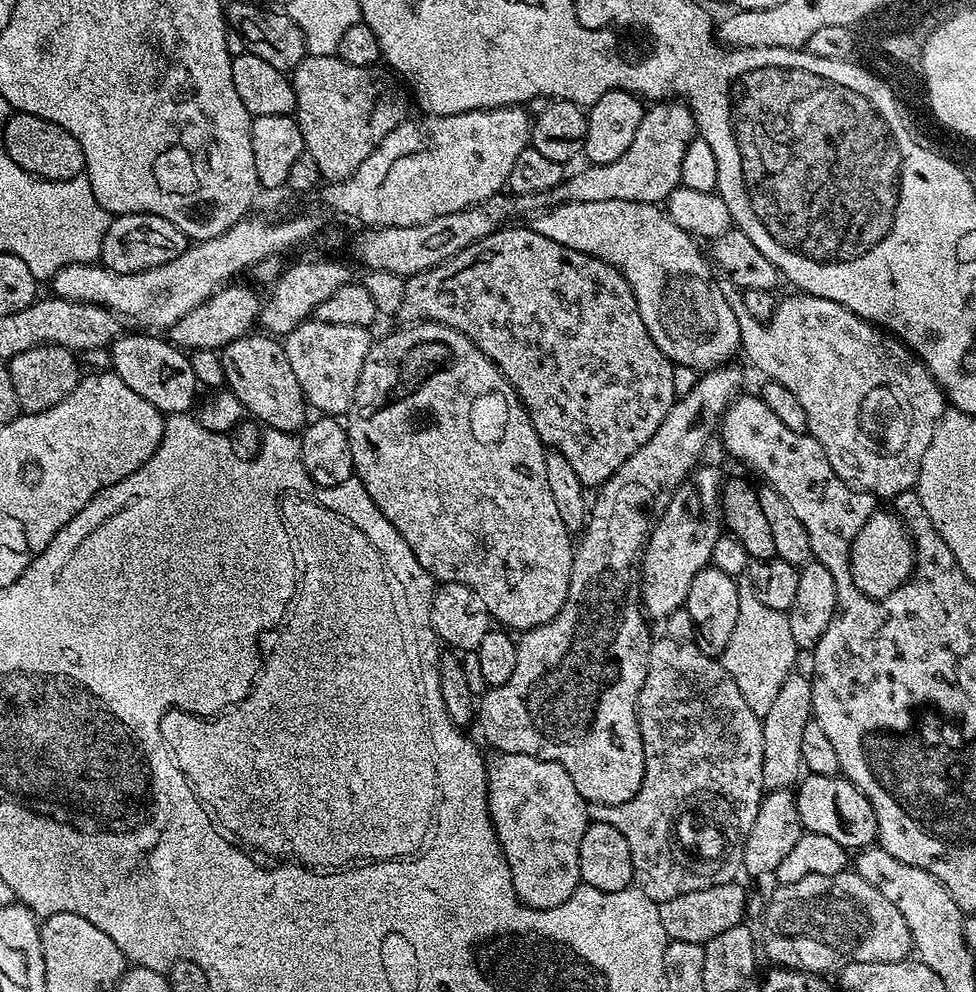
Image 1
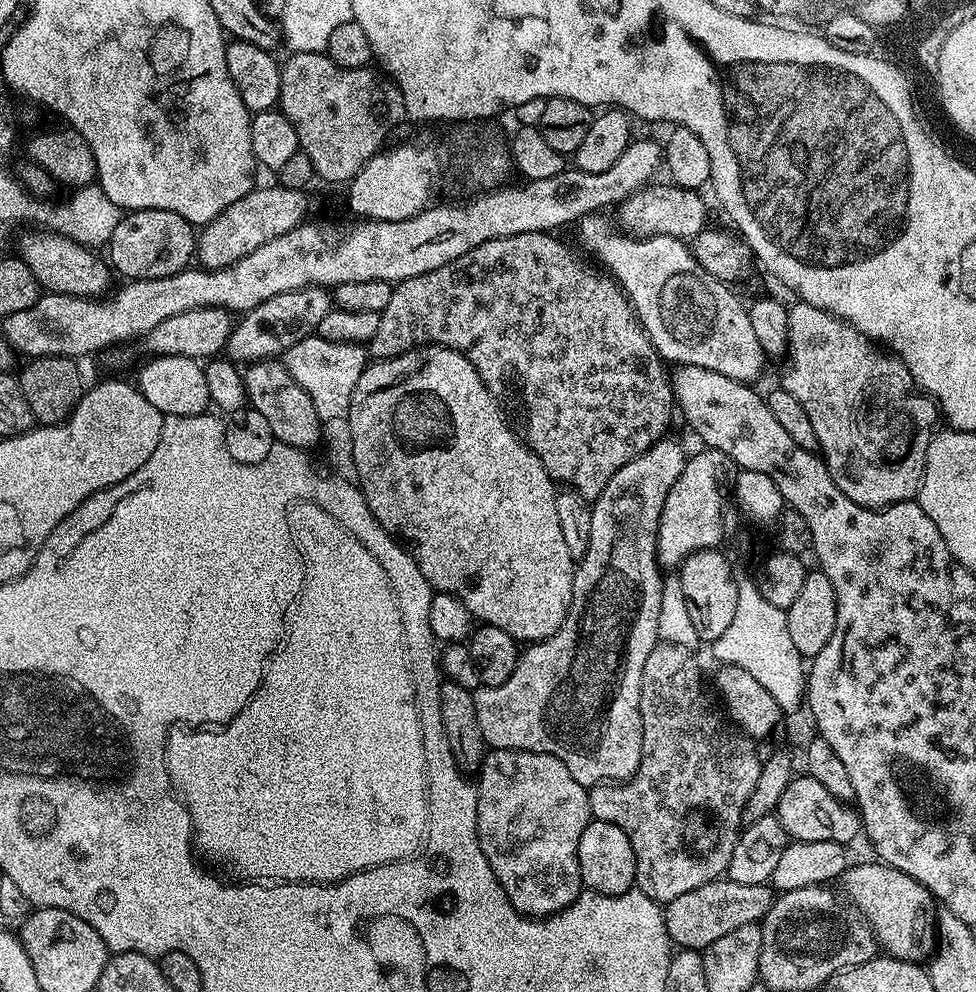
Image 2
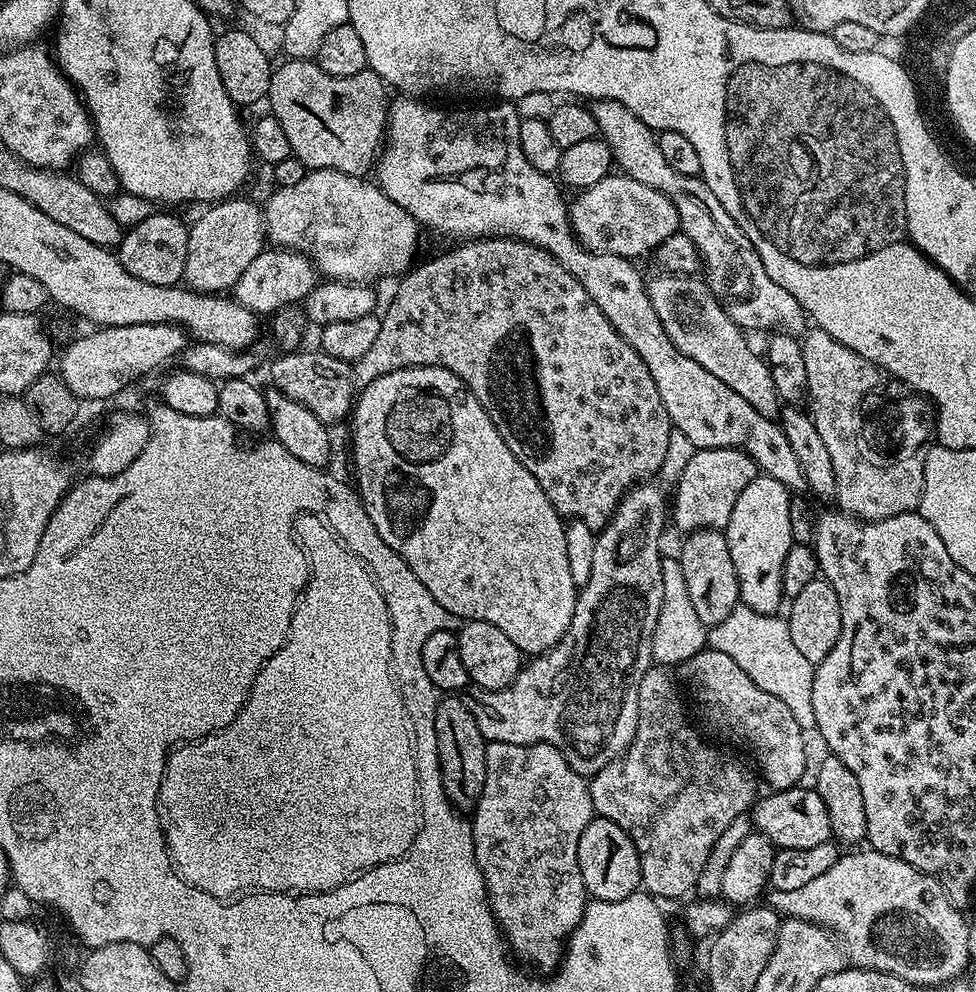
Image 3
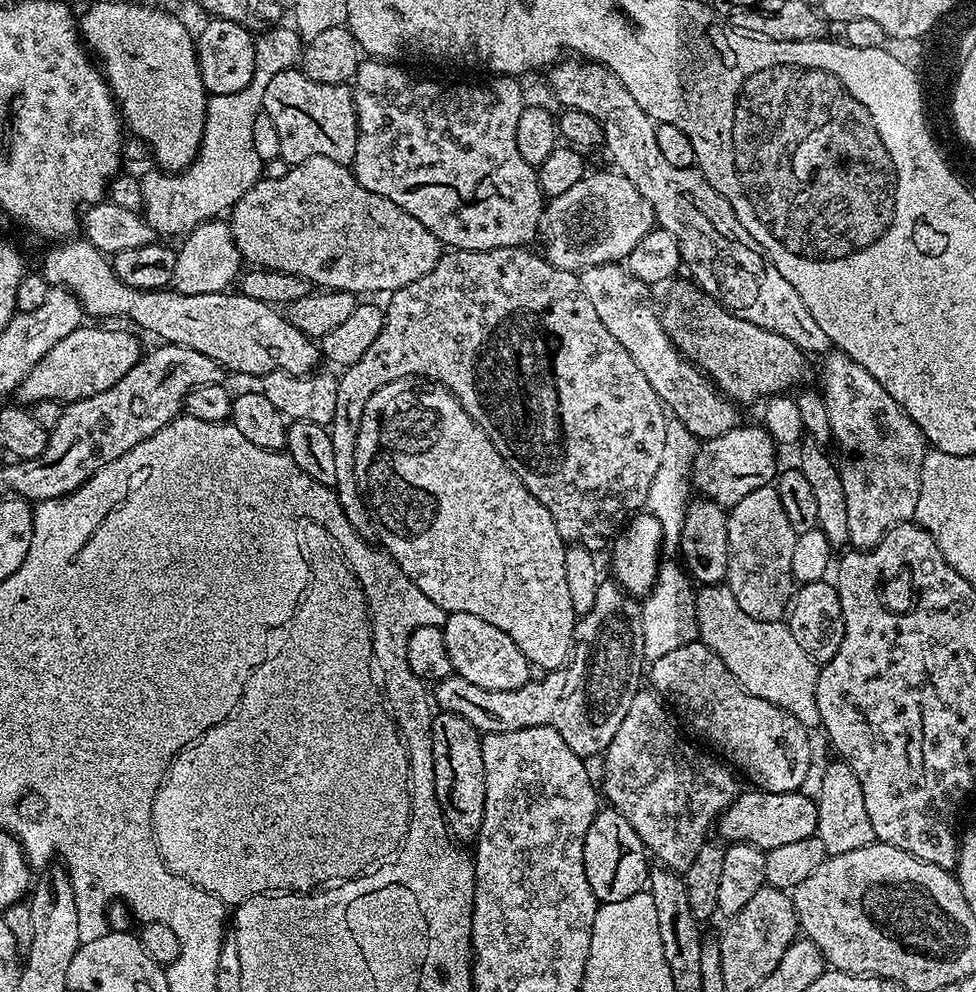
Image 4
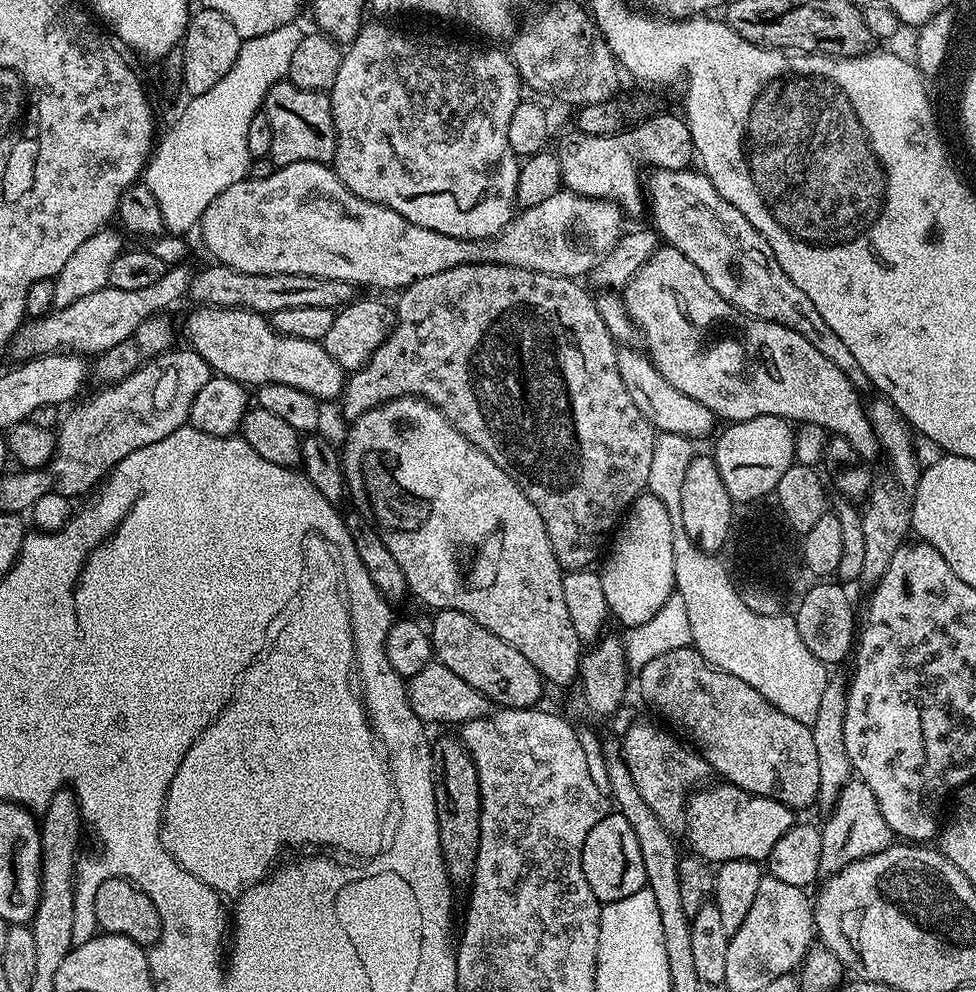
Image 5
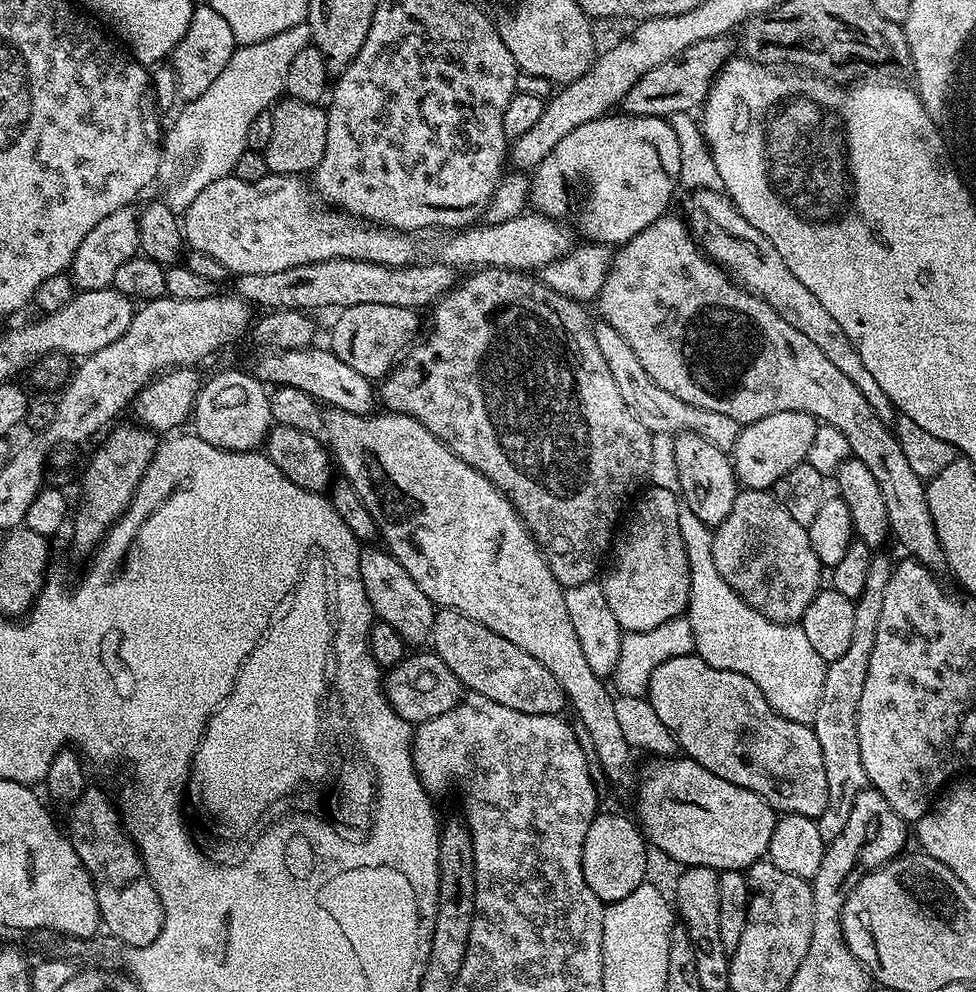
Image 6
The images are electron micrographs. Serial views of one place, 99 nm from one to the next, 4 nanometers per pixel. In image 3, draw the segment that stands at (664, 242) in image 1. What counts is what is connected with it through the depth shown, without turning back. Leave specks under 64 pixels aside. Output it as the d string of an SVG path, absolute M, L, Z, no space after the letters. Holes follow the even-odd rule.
M696 274L660 275L664 276L647 281L648 297L654 302L654 314L658 314L658 322L662 322L662 330L666 330L670 342L674 342L686 358L694 358L694 362L710 370L714 378L726 382L734 394L742 394L758 414L779 417L782 401L774 390L774 378L770 378L767 359L748 345L745 329L729 318L718 297L708 289L707 279Z

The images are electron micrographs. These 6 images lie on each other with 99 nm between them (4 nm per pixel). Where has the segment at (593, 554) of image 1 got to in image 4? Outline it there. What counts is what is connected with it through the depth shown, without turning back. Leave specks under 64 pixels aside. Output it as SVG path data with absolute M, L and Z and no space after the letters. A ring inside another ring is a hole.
M601 579L594 606L576 621L572 649L568 661L561 668L545 671L541 680L529 679L518 690L482 690L482 686L474 686L474 682L466 682L466 678L453 674L435 685L435 707L442 712L458 714L458 718L466 718L466 722L470 722L470 726L474 726L481 734L522 730L530 726L550 726L562 734L566 746L570 746L574 754L585 758L599 757L608 749L610 742L614 742L614 734L618 734L618 726L622 726L622 718L626 718L626 710L630 710L634 694L642 688L640 671L643 668L645 671L646 661L641 615L642 608L637 597L628 595L611 579Z

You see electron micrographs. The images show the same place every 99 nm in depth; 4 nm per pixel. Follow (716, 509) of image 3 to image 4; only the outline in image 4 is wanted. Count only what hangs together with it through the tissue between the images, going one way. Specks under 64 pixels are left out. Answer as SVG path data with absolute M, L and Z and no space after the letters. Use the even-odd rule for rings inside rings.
M731 428L726 434L703 441L694 458L692 482L697 493L716 501L725 510L732 509L746 494L751 494L759 487L771 485L777 479L776 451L778 445L768 429Z

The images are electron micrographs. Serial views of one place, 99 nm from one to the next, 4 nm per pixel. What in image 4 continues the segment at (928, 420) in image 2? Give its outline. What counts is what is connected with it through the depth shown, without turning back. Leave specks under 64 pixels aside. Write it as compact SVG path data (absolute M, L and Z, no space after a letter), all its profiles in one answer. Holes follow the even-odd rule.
M832 350L823 357L826 414L830 414L830 428L834 448L840 451L838 467L842 478L842 490L846 493L846 518L849 522L848 544L856 550L878 546L900 524L909 523L918 510L918 490L922 478L922 466L926 441L922 430L904 413L904 408L882 390L874 374L866 374L854 358L845 352Z

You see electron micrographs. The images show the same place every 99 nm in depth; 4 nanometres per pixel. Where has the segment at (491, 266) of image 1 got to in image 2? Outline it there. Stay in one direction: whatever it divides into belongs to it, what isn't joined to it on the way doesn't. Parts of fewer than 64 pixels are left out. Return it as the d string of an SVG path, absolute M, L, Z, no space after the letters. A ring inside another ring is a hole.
M531 232L507 236L505 240L482 242L482 246L474 246L474 250L462 254L462 258L454 258L454 262L446 262L446 266L438 266L438 270L430 270L426 274L399 281L392 289L390 302L386 302L386 310L379 312L378 334L374 334L366 348L373 361L392 358L422 344L441 344L462 352L466 358L470 358L474 370L478 370L482 382L490 390L496 403L510 417L520 439L540 459L542 466L546 466L546 470L552 473L553 481L582 494L591 502L598 494L602 494L606 482L610 482L610 478L614 478L614 474L622 470L622 466L626 466L626 462L641 456L651 444L665 439L667 432L664 431L672 420L672 412L674 416L672 377L665 361L661 360L650 338L644 333L644 326L633 312L619 283L608 274L595 276L566 245L559 244L556 238L546 232Z

